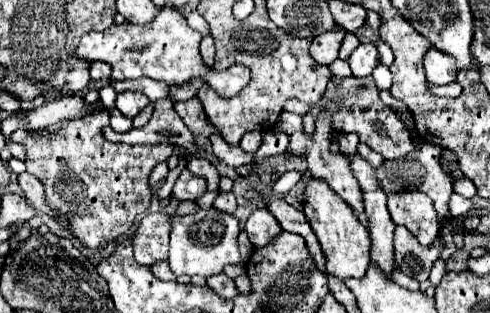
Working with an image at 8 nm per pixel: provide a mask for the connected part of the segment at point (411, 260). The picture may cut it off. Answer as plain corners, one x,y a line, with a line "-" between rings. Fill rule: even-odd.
396,227
394,231
394,253
400,269
414,277
416,281
426,281
434,261
440,257
444,249
442,237
434,241
434,245
420,245
416,237
406,227

